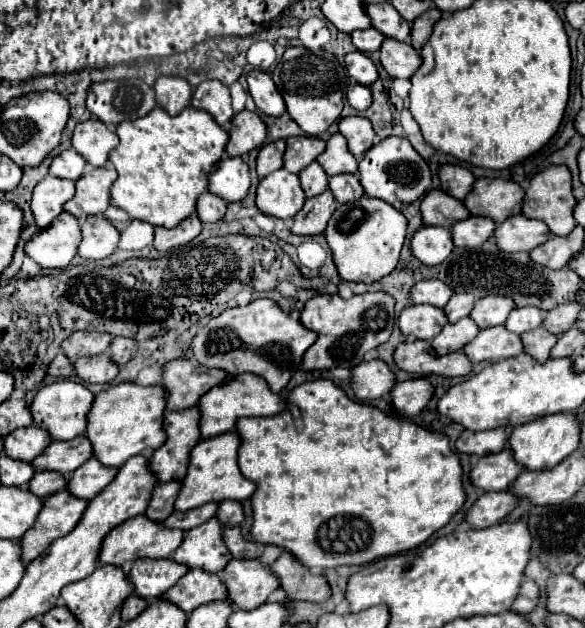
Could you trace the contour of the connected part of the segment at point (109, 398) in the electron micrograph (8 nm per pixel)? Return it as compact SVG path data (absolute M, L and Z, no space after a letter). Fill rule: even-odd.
M123 382L103 390L95 396L91 410L87 412L85 436L91 440L93 456L109 468L121 468L127 458L143 454L149 456L153 450L163 446L163 412L165 394L161 386L137 386L133 382Z

